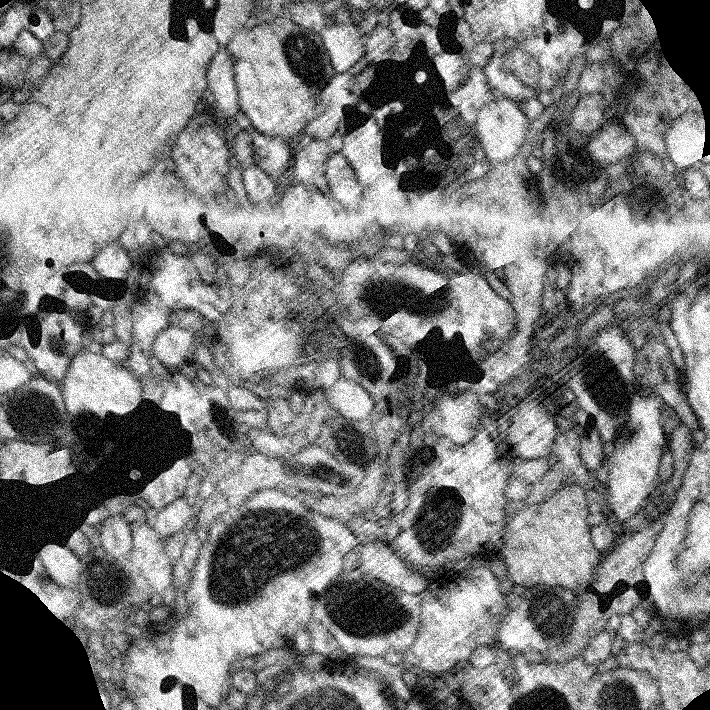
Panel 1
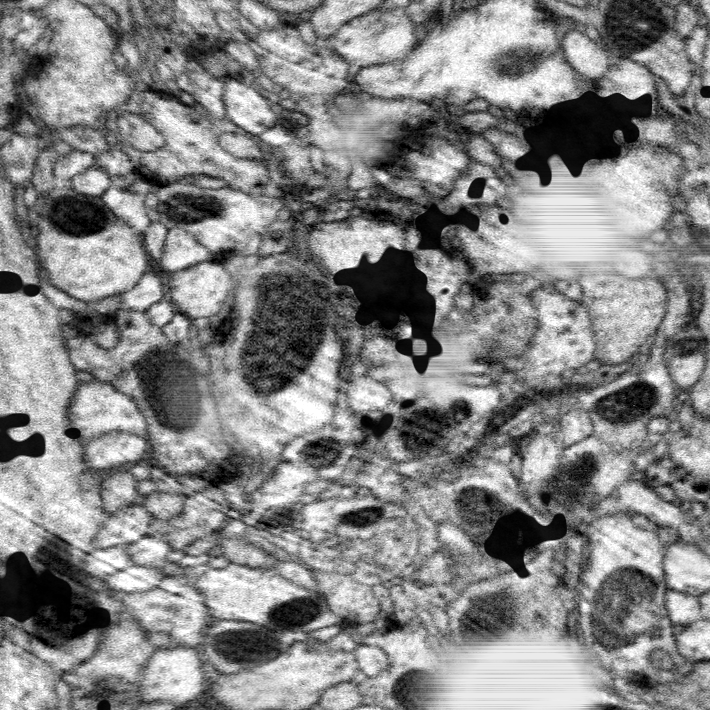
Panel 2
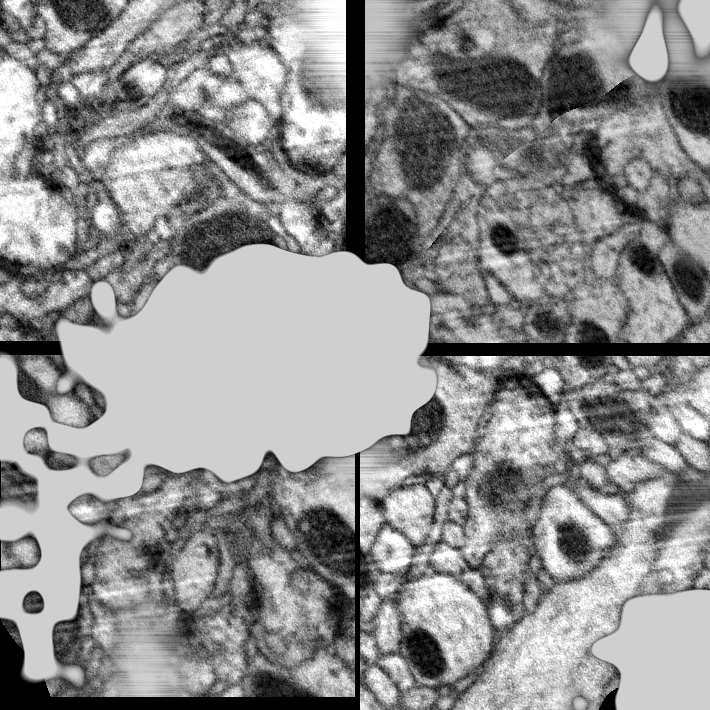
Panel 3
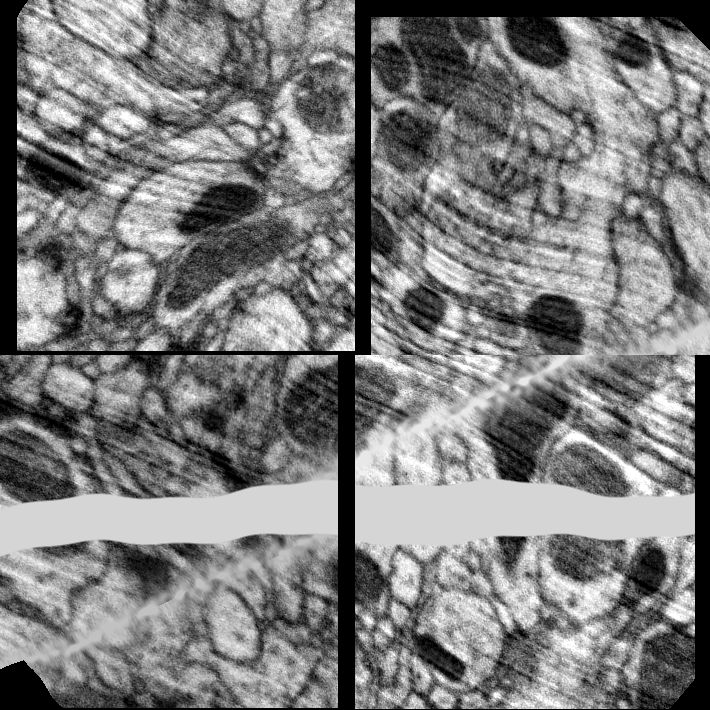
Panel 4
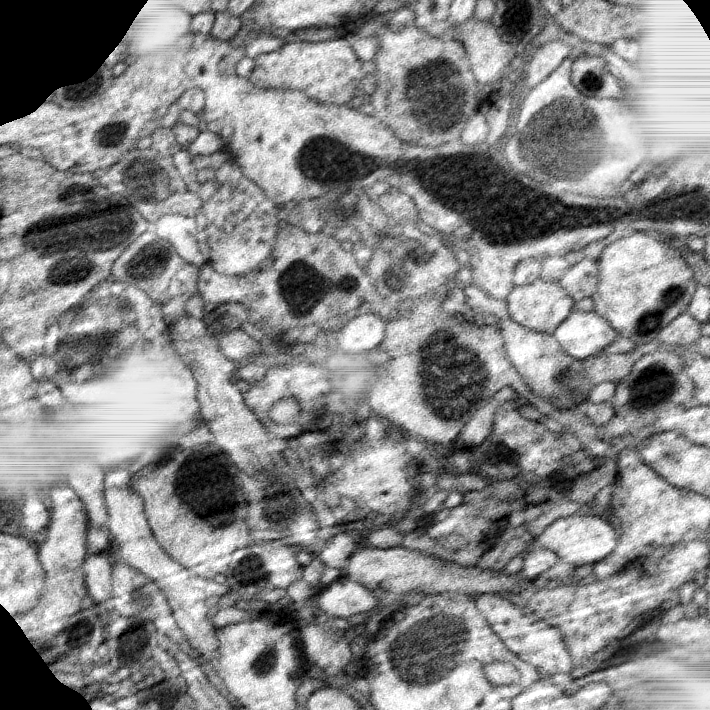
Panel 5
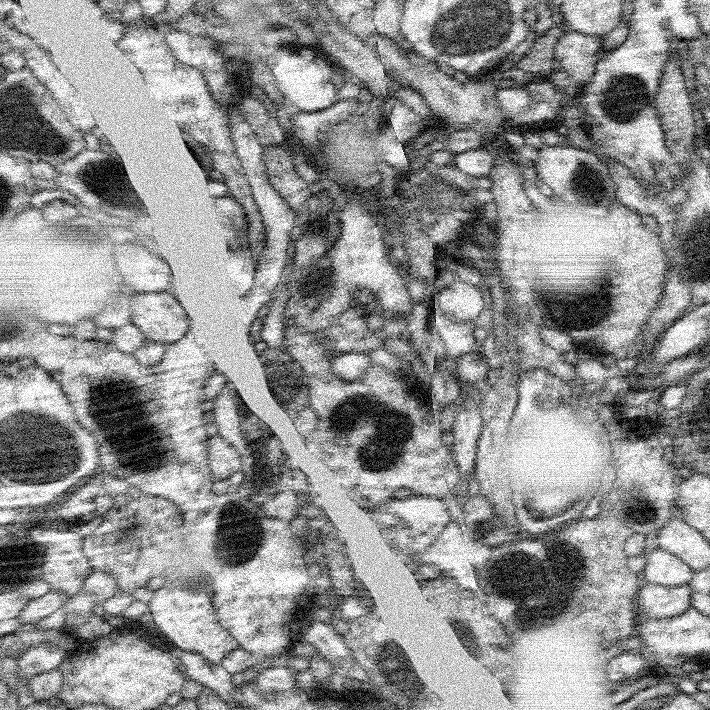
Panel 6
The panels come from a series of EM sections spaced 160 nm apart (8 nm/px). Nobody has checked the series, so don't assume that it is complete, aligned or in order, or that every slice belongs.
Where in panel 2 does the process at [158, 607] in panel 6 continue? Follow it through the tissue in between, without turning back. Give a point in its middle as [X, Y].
[246, 593]

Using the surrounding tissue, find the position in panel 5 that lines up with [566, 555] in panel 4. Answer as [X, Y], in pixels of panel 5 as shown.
[569, 164]

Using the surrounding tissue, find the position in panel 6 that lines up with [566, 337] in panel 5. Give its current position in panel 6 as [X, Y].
[161, 279]

